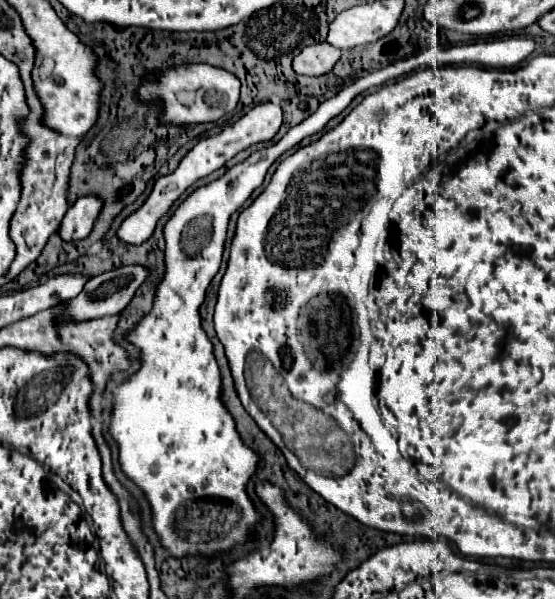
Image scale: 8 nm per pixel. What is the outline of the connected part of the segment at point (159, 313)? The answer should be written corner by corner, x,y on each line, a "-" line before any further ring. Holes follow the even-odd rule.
506,36
506,38
498,38
498,39
493,39
490,41
477,41
472,44
462,43
462,44
455,45
453,47
449,47
447,49
445,49
445,47
427,48
424,51
422,51
422,53
418,53
418,55
412,55
412,57
408,57
406,59
399,60
399,61
396,61
395,63
388,65
386,69
380,69
380,71
374,71
374,73
368,73
366,77
360,77
360,79
356,79
356,81
354,81
352,85
348,85
348,87
344,87
344,89
342,89
342,91
340,91
338,95
334,95
332,99
328,99
328,101
324,101
324,103
320,103
320,107
316,109
316,113
312,113
312,115
310,115
308,119
304,119
302,123
298,123
296,127
292,127
292,129
290,129
290,131
288,131
288,133
286,133
286,135
284,135
284,137
282,137
282,139
280,139
278,143
274,143
274,145
270,145
270,147
266,147
266,149
260,149
260,151
256,151
256,153
252,153
252,155
250,155
250,157
248,157
246,161
242,161
242,163
238,163
238,165
234,165
232,169
228,169
228,171
226,171
226,173
224,173
224,175
222,175
220,179
214,179
214,181
210,181
208,185
202,185
202,187
198,187
198,189
194,189
194,191
192,191
192,193
190,193
190,195
188,195
188,197
186,197
186,199
184,199
184,201
182,201
182,203
180,203
180,205
178,205
178,207
176,207
176,209
172,211
172,215
170,215
170,219
168,219
168,221
164,223
164,229
162,229
162,233
164,233
164,241
166,241
166,247
164,247
164,267
166,267
166,269
164,269
164,275
162,275
162,281
160,281
160,283
156,285
156,293
154,293
154,301
152,301
152,309
150,309
150,311
148,311
146,315
142,315
142,319
140,319
140,321
136,323
136,327
132,327
132,329
130,329
130,331
128,331
128,333
124,335
124,339
126,339
126,341
128,341
130,345
134,345
134,347
138,347
138,349
140,349
140,369
138,369
136,373
132,373
132,375
130,375
130,377
128,377
126,381
122,381
122,383
120,383
120,385
116,387
116,391
114,391
114,399
112,399
112,413
110,413
110,429
108,429
108,433
110,433
110,437
112,437
112,439
116,441
116,445
118,445
118,463
120,463
120,469
122,469
122,473
124,473
124,475
126,475
126,477
128,477
128,479
130,479
130,481
134,483
134,485
138,485
138,487
142,489
142,493
146,495
146,499
148,499
148,503
150,503
150,511
152,511
152,527
156,525
156,527
154,527
154,531
156,531
156,535
158,535
158,539
160,539
160,545
162,545
162,547
164,547
164,549
168,551
168,555
172,555
172,557
176,557
176,559
182,559
182,557
188,557
188,555
196,555
196,557
208,557
208,559
212,559
212,557
222,557
222,555
224,555
224,553
228,553
228,551
230,551
230,549
234,547
234,545
240,545
240,543
246,543
246,541
250,539
250,535
254,533
254,527
256,527
256,525
258,525
258,523
262,521
262,515
260,515
260,513
258,513
258,511
254,509
254,503
252,503
252,499
250,499
250,497
248,497
248,493
246,493
246,485
248,485
248,481
250,481
250,477
252,477
252,475
256,473
256,469
258,469
258,463
260,463
260,457
258,457
258,453
256,453
256,451
252,451
250,447
246,447
246,445
242,443
242,439
240,439
240,435
236,433
236,427
234,427
234,419
232,419
232,415
228,413
228,409
224,407
224,403
222,403
222,399
220,399
220,391
222,391
222,379
220,379
220,371
218,371
218,363
216,363
216,359
214,359
214,351
212,351
212,343
210,343
210,339
206,337
206,333
204,333
204,329
202,329
202,325
200,325
200,313
198,313
198,309
200,309
200,305
204,303
204,295
206,295
206,287
208,287
208,283
212,281
212,277
214,277
214,275
218,273
218,269
220,269
220,263
222,263
222,251
224,251
224,241
226,241
226,227
228,227
228,219
230,219
230,215
232,215
232,213
234,213
236,209
240,209
240,207
242,207
242,203
244,203
244,201
246,201
246,199
248,199
248,197
252,195
252,191
254,191
254,189
258,189
258,187
262,185
262,181
264,181
264,175
266,175
266,171
268,171
268,167
270,167
270,165
272,165
272,163
274,163
274,161
276,161
276,159
278,159
280,155
284,155
286,151
290,151
290,149
294,149
294,147
296,147
296,145
298,145
298,143
300,143
302,139
306,139
306,137
310,137
310,135
316,135
316,133
320,133
320,131
322,131
322,129
326,127
326,123
328,123
330,119
334,119
336,115
340,115
340,113
342,113
342,111
344,111
344,109
346,109
346,107
348,107
348,105
352,103
352,99
354,99
356,95
360,95
362,91
366,91
366,89
370,89
370,87
381,86
385,84
387,81
399,78
400,75
404,75
404,73
410,73
410,71
414,71
416,67
438,67
438,65
442,67
442,65
460,65
460,63
478,63
478,65
484,65
484,67
496,67
496,69
510,69
510,67
516,67
516,65
520,65
520,63
522,63
524,59
528,59
532,51
534,51
534,41
532,41
531,38
519,37
519,36
-
172,523
174,523
174,525
176,525
176,527
178,527
180,531
184,531
184,533
186,533
186,539
188,539
188,541
184,541
184,533
176,533
176,531
174,531
174,527
172,527
-
228,531
230,531
230,535
228,535
228,537
226,537
224,541
222,541
222,539
218,539
218,541
208,541
208,539
216,539
218,535
222,535
222,533
228,533

